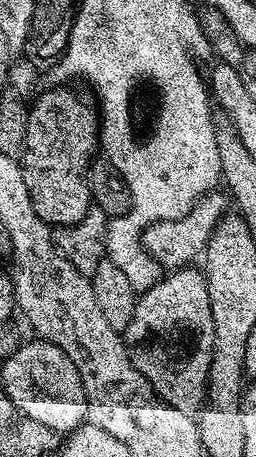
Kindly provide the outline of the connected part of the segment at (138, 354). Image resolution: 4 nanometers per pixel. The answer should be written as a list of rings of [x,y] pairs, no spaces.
[[[187,265],[181,269],[171,270],[167,275],[170,275],[167,279],[166,276],[159,278],[153,287],[141,292],[134,305],[134,316],[124,335],[128,340],[131,363],[150,383],[155,395],[172,409],[178,409],[185,415],[194,415],[203,410],[208,399],[210,362],[214,356],[212,305],[205,274],[199,268],[197,271],[194,265]]]

